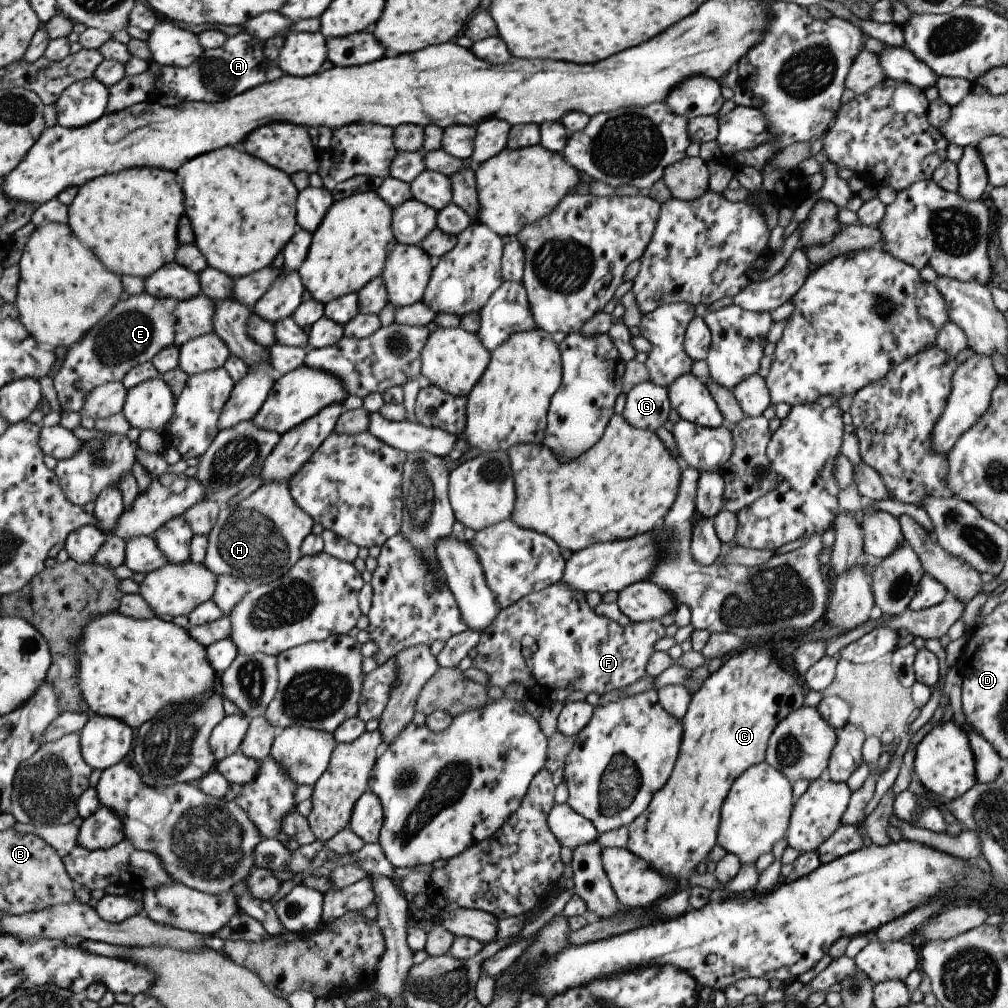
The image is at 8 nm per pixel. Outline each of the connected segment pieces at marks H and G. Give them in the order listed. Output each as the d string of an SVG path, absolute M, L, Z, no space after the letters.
M263 482L253 493L236 505L219 508L215 524L206 536L206 551L201 563L214 575L231 575L240 578L249 588L265 585L283 576L285 571L299 560L302 555L301 543L311 532L313 523L311 517L305 514L305 511L301 510L301 507L298 507L291 498L286 483Z
M647 380L629 390L622 417L632 427L655 432L665 424L669 410L670 402L665 388Z

